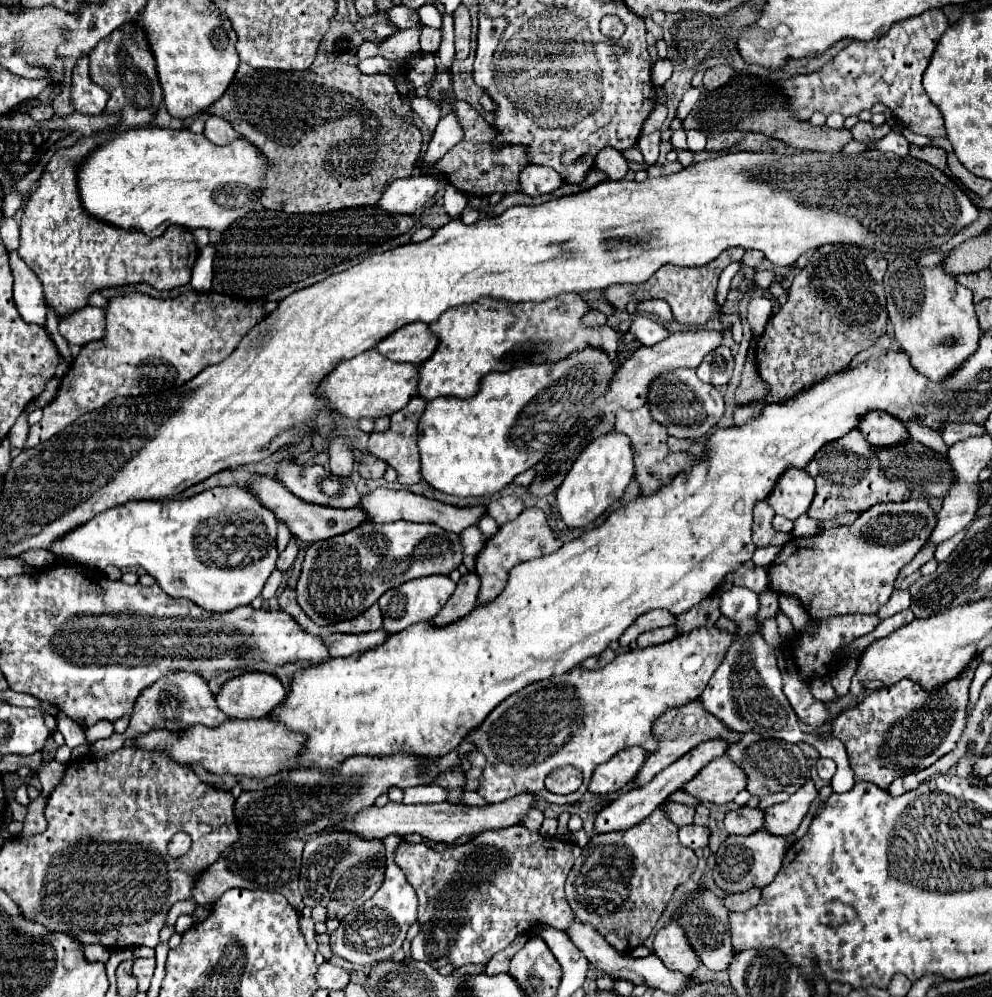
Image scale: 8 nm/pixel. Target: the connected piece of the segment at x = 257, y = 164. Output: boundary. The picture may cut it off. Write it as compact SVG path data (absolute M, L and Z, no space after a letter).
M141 127L141 129L129 129L129 131L123 131L119 135L111 135L105 143L101 143L99 147L91 149L89 155L85 155L85 159L81 161L81 165L77 165L77 187L79 187L79 197L81 197L81 205L83 209L99 219L99 221L105 221L113 227L119 227L119 229L125 229L125 231L141 231L149 237L159 237L165 233L165 229L169 225L183 225L187 229L199 229L199 227L205 227L205 229L213 229L213 231L219 231L223 233L233 221L237 221L239 217L247 215L249 211L253 211L253 205L259 201L261 193L259 193L259 181L261 177L265 175L267 171L267 163L265 159L261 159L261 153L245 143L245 139L237 139L235 143L231 143L229 147L217 147L213 143L209 143L209 139L205 139L203 135L195 135L193 131L189 129L161 129L161 127Z

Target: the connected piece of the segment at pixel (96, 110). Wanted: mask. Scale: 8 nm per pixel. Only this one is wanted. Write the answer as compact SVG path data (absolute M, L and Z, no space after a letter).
M81 55L73 67L73 91L71 99L75 103L75 111L87 115L99 115L105 111L109 93L95 85L89 77L89 55Z

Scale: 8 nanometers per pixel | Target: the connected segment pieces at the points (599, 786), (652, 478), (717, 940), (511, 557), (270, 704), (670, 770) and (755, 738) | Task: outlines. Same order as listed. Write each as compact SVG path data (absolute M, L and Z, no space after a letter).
M629 747L625 751L619 751L613 759L607 763L601 763L591 777L589 791L597 795L607 795L621 791L629 781L635 779L641 765L645 763L647 753L641 747Z
M647 405L641 409L635 409L635 411L619 409L615 429L625 431L625 435L629 435L629 439L631 439L631 447L633 447L633 455L635 455L635 477L641 483L643 495L651 495L661 483L669 483L669 479L673 479L681 469L693 465L693 461L697 461L697 457L691 457L687 453L669 451L667 431L665 431L665 427L661 427L657 421L651 419Z
M707 887L703 893L691 893L685 895L683 901L679 901L679 907L675 909L679 925L685 929L685 935L689 939L689 945L701 959L701 963L709 971L723 971L729 967L729 963L735 957L733 943L731 943L731 927L729 927L729 909L723 905L723 897L717 895L711 887Z
M525 509L517 519L501 525L501 529L487 541L483 551L477 555L477 575L481 579L479 589L479 603L491 603L503 589L509 579L509 571L533 557L541 557L545 553L553 553L563 545L561 539L553 533L553 529L547 523L543 509Z
M253 671L227 681L217 695L217 705L231 719L263 719L283 699L285 689L277 677Z
M703 743L701 747L697 747L697 751L689 751L689 755L683 755L681 759L677 759L675 763L671 763L665 771L661 771L651 783L631 789L623 795L619 795L619 799L615 799L609 807L605 807L597 817L595 817L595 833L609 833L609 831L625 831L629 827L635 827L637 823L641 823L643 819L647 819L659 805L661 801L679 791L685 783L689 783L709 761L713 761L715 757L721 757L725 753L725 743Z
M743 735L741 743L737 743L737 747L729 747L725 755L729 755L747 773L747 789L757 797L779 791L793 795L807 781L807 759L797 745L791 745L787 741L765 739L761 735Z

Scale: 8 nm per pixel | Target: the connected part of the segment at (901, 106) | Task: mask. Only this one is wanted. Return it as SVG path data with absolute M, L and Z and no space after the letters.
M929 9L919 17L893 23L885 35L879 35L873 41L853 41L821 69L779 81L775 89L787 97L793 117L799 121L809 121L815 111L821 111L823 115L835 111L843 117L859 115L875 103L883 103L895 113L903 127L927 137L945 137L943 115L925 93L921 77L947 27L943 11Z

